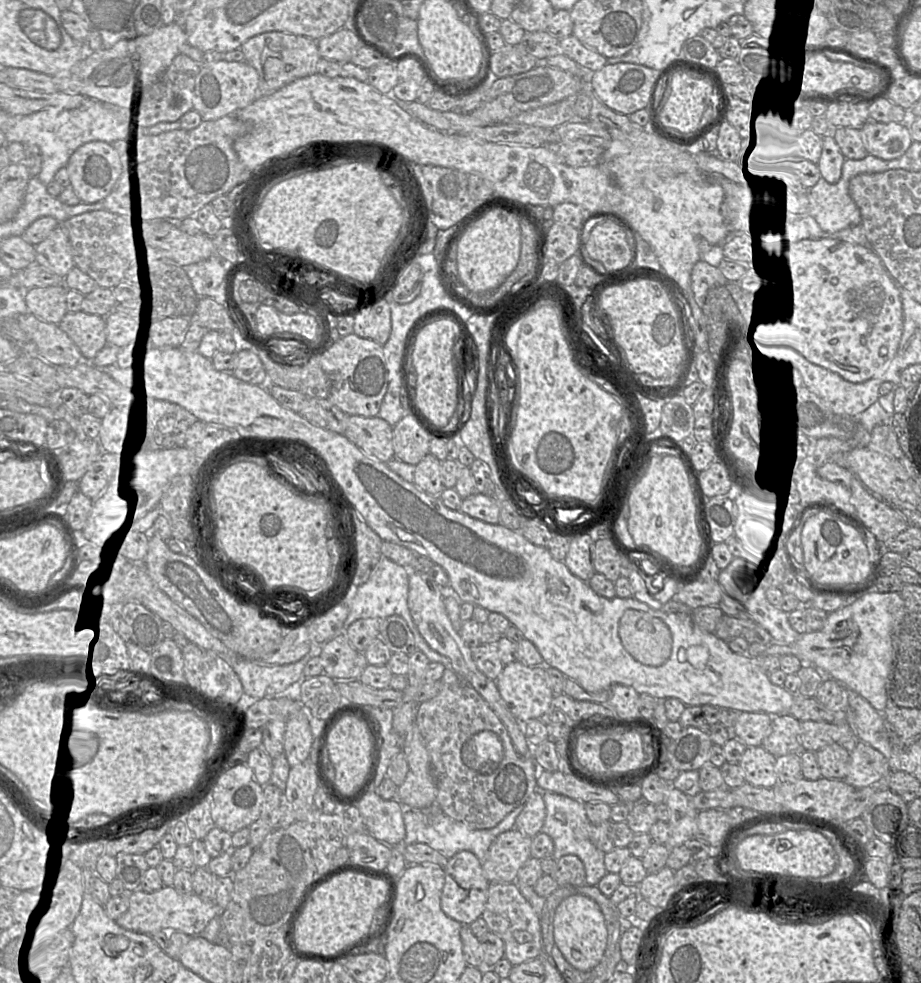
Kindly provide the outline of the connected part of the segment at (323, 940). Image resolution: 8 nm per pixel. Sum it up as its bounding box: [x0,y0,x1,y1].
[295,873,389,955]

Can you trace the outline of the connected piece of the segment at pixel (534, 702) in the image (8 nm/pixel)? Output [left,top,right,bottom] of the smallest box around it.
[495,661,555,723]

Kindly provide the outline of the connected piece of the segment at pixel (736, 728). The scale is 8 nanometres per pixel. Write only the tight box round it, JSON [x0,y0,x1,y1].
[733,712,773,747]

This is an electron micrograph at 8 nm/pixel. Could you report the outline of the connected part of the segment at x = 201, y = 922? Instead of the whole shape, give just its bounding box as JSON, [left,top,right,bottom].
[117,886,221,936]

